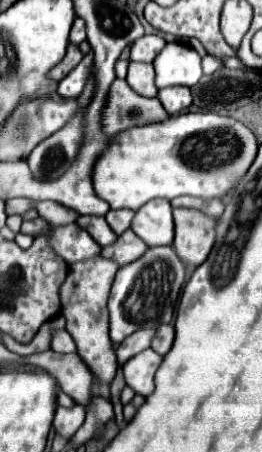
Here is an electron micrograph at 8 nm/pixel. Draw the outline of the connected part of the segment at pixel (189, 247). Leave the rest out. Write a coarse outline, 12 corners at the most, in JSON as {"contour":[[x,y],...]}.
{"contour":[[174,209],[174,251],[202,265],[214,245],[216,219]]}

